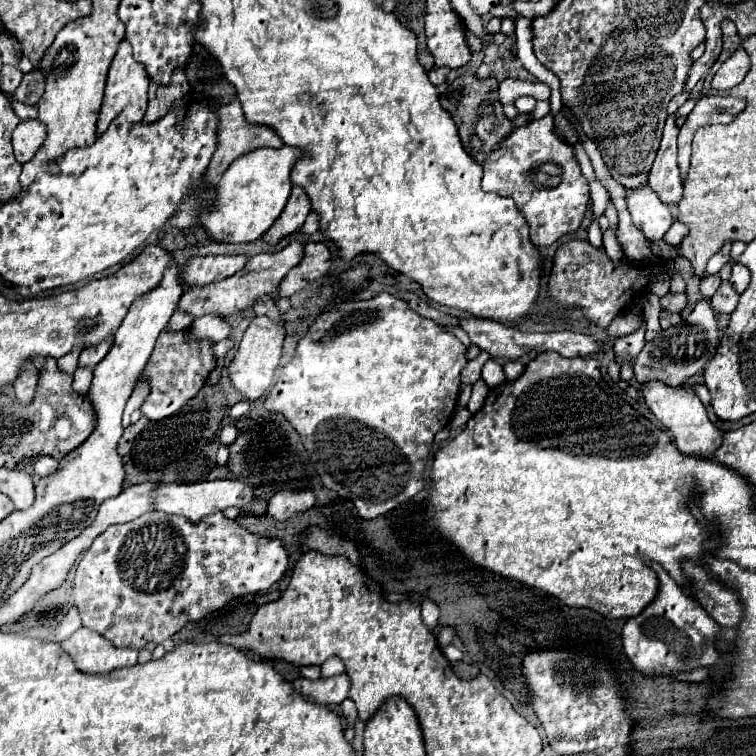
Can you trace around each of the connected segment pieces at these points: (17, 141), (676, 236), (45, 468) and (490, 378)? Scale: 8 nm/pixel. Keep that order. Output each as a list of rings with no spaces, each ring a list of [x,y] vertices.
[[[30,118],[30,120],[22,120],[12,136],[12,146],[14,146],[14,156],[20,164],[28,162],[36,150],[40,148],[40,142],[44,142],[46,136],[46,128],[40,124],[40,120]]]
[[[674,222],[674,224],[670,226],[670,230],[664,234],[664,240],[666,240],[668,244],[680,244],[686,234],[688,234],[688,228],[684,228],[684,224],[680,224],[680,222]]]
[[[38,456],[34,462],[34,468],[38,476],[48,476],[58,468],[58,462],[52,456]]]
[[[488,360],[488,362],[484,364],[484,368],[482,368],[482,378],[484,378],[484,382],[488,384],[488,388],[494,388],[494,386],[506,382],[504,372],[502,372],[502,366],[500,366],[496,360]]]

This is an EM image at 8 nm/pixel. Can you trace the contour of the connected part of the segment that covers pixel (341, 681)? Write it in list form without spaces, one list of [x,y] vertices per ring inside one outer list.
[[[338,674],[324,680],[296,680],[294,686],[310,698],[316,698],[318,704],[340,704],[350,690],[350,678],[346,674]]]

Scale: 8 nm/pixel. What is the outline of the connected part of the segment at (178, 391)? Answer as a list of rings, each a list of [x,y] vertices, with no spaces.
[[[164,330],[154,346],[154,352],[142,372],[140,378],[146,378],[150,382],[150,394],[146,402],[142,404],[142,414],[150,420],[162,420],[174,412],[178,412],[190,398],[194,398],[204,384],[208,372],[214,368],[214,356],[212,356],[212,342],[184,342],[184,334],[168,334]]]

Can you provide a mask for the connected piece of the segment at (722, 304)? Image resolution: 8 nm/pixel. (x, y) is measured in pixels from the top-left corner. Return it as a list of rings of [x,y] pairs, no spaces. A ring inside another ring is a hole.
[[[723,282],[711,298],[711,307],[718,313],[731,314],[738,304],[739,297],[729,282]]]

